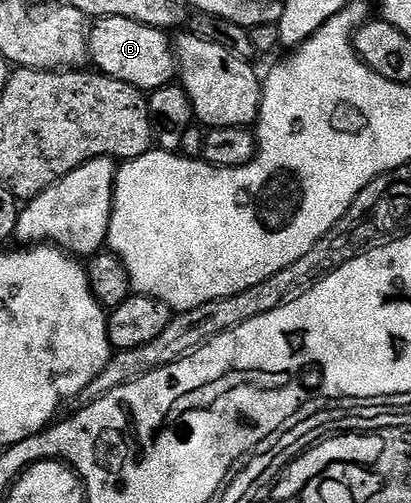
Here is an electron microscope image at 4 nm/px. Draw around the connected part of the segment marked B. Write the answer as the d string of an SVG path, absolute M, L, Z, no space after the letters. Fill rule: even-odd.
M126 17L95 20L88 33L88 54L91 66L99 74L126 81L145 93L169 86L178 75L174 43L169 32L138 21L126 21Z

